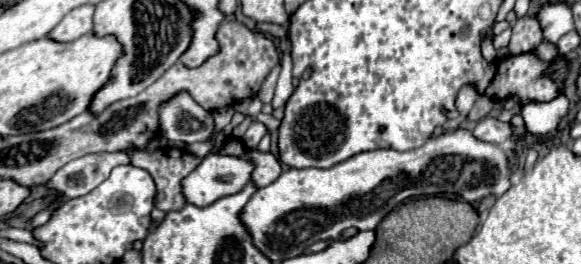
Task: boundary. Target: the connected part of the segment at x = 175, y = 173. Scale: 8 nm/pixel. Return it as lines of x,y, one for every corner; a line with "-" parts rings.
156,149
156,151
132,151
132,165
146,169
156,183
154,205
162,211
182,209
184,197
180,193
180,181
202,161
182,149

